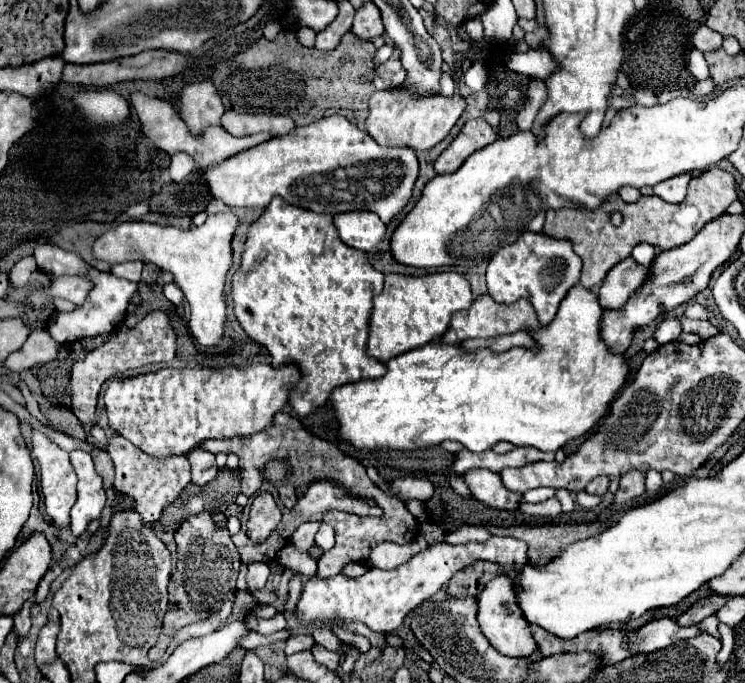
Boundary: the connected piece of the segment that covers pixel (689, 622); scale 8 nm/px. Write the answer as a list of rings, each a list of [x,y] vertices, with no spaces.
[[[709,596],[709,598],[703,598],[697,604],[693,604],[685,614],[681,614],[675,622],[677,622],[677,626],[695,626],[701,620],[705,620],[707,616],[715,614],[717,610],[721,610],[725,602],[727,602],[727,596]]]

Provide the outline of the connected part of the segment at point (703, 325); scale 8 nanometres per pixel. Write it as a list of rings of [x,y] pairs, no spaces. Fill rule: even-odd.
[[[681,316],[679,320],[683,324],[683,332],[697,334],[697,336],[701,336],[701,340],[707,340],[711,336],[721,334],[721,330],[713,322],[709,322],[709,320],[689,320],[687,316]]]

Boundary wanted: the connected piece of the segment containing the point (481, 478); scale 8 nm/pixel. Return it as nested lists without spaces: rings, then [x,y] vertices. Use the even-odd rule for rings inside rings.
[[[467,470],[463,474],[463,480],[469,486],[473,498],[491,508],[515,510],[519,506],[521,494],[507,490],[501,482],[501,476],[491,470]]]

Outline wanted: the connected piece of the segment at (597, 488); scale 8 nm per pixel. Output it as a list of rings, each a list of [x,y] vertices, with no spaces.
[[[599,476],[599,478],[591,480],[585,490],[587,490],[589,494],[599,494],[599,496],[603,496],[603,494],[607,492],[607,488],[609,488],[609,478],[607,478],[607,476]]]

